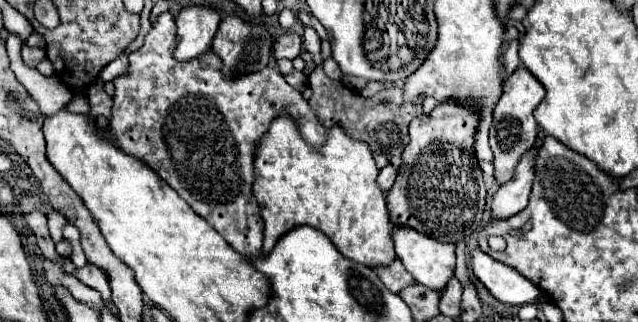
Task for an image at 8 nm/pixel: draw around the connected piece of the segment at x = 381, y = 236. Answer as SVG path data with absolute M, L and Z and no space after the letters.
M280 112L254 152L252 192L264 220L262 250L270 250L282 232L308 224L322 230L346 258L370 268L388 266L396 254L386 196L376 186L376 176L378 166L368 144L350 138L340 124L328 128L322 146L312 146L302 138L298 122Z

